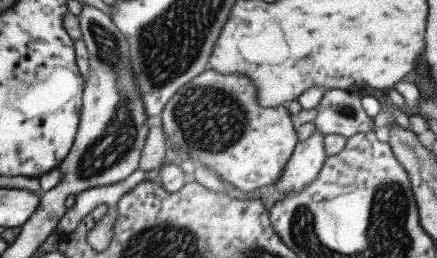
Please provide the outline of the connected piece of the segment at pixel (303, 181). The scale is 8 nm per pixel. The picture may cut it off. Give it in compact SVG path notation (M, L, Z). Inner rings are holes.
M315 130L311 137L296 144L281 179L270 188L271 191L279 191L281 196L288 192L298 192L317 177L327 158L324 135Z

